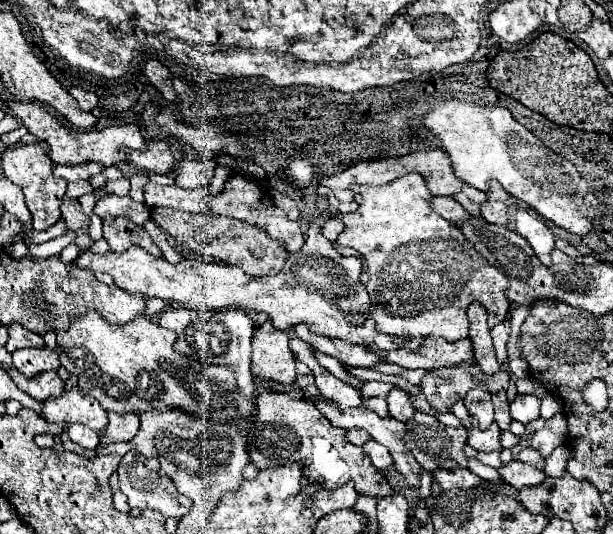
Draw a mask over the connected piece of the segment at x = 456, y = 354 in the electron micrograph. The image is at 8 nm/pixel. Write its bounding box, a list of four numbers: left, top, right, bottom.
[368,338,472,368]

